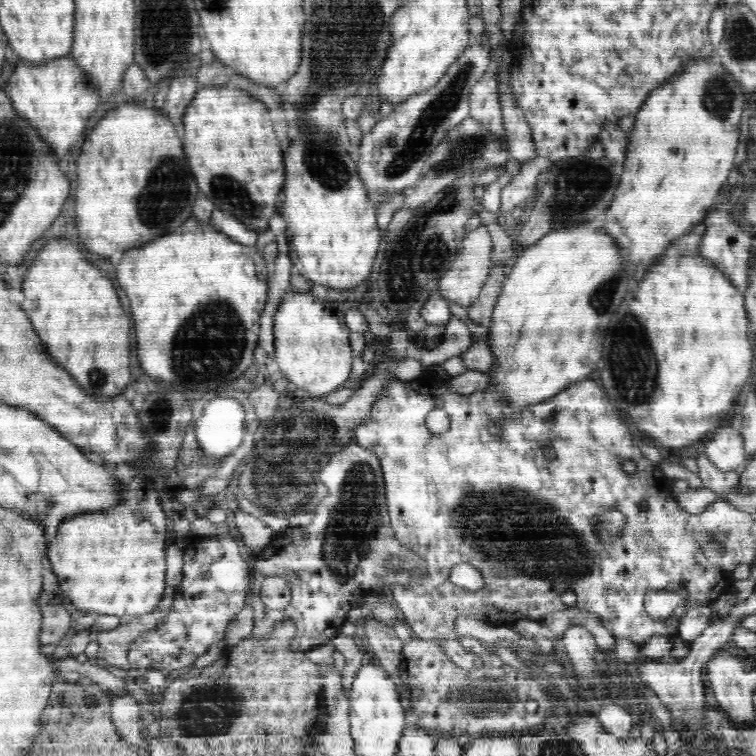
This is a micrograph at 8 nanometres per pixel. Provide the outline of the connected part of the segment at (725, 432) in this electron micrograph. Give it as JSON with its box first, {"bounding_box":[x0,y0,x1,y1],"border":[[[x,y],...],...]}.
{"bounding_box":[704,424,747,471],"border":[[[727,424],[726,426],[719,428],[713,438],[706,443],[704,453],[710,459],[710,462],[718,467],[722,471],[734,470],[738,466],[747,463],[746,449],[744,449],[744,442],[740,430],[735,430]]]}

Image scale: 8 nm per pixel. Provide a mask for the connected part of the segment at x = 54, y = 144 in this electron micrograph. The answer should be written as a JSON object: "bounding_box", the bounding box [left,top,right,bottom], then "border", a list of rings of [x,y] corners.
{"bounding_box":[8,54,100,158],"border":[[[71,54],[38,64],[26,64],[26,60],[22,59],[10,76],[8,94],[13,110],[18,112],[22,120],[28,120],[36,128],[36,132],[44,138],[44,142],[54,150],[58,158],[62,158],[68,148],[84,134],[88,118],[100,104],[98,91],[90,86],[82,67],[74,62]]]}

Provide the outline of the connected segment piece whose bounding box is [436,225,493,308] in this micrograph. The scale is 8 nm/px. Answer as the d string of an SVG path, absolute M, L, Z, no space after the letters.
M484 225L471 230L462 240L460 252L456 260L452 262L451 268L439 278L439 285L436 291L446 300L456 302L460 306L467 308L478 300L480 290L484 288L484 282L488 279L491 268L491 252L493 242L488 229Z

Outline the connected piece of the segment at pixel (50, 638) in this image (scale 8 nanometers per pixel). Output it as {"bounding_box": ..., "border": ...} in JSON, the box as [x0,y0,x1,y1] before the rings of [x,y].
{"bounding_box":[40,604,71,645],"border":[[[49,604],[41,606],[42,631],[40,634],[40,643],[44,645],[59,645],[62,638],[69,632],[71,627],[70,614],[66,608],[58,604]]]}

